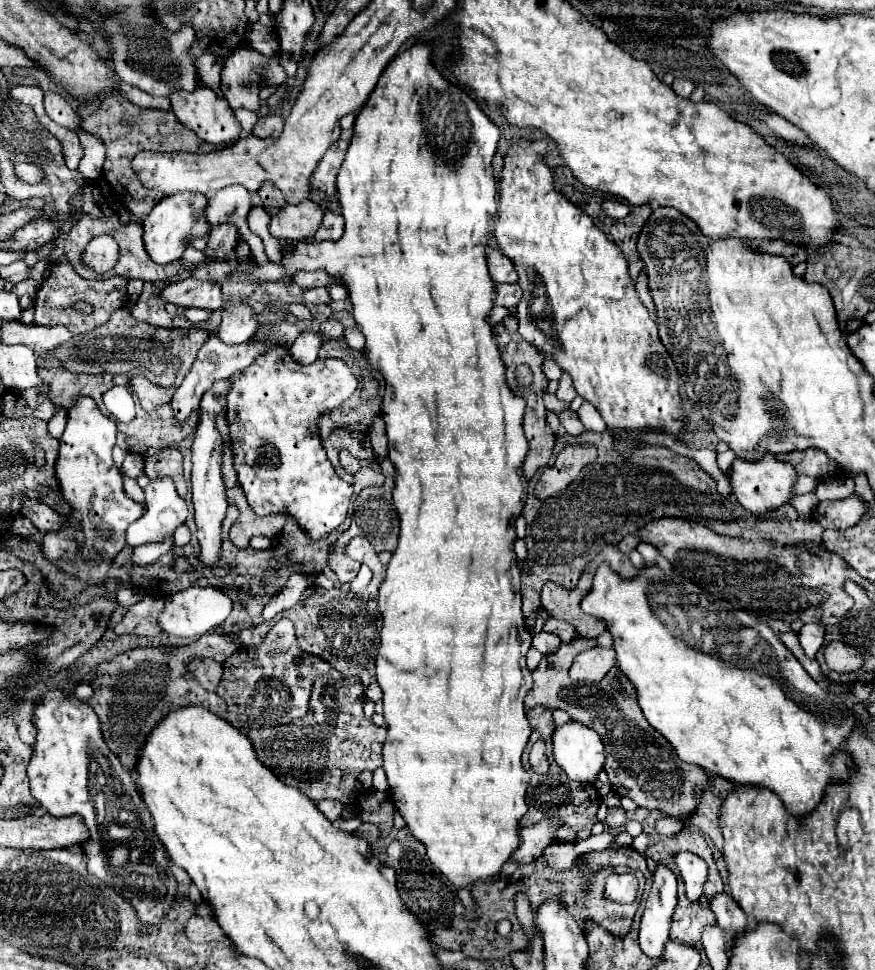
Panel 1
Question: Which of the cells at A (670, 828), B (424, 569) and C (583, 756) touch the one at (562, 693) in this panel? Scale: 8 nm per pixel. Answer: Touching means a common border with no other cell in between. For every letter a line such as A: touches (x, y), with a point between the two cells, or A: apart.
A: touches (673, 816)
B: touches (529, 690)
C: touches (597, 733)

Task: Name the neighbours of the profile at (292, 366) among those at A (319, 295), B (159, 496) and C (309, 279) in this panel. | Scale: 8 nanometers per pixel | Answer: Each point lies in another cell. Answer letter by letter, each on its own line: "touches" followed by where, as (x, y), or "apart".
A: apart
B: apart
C: apart

